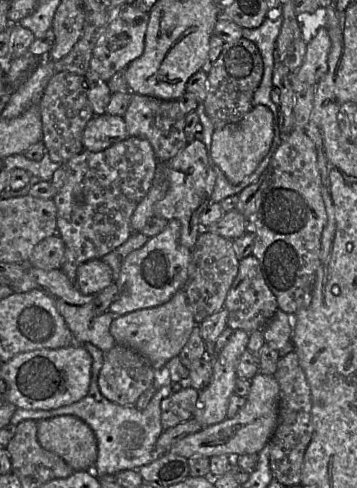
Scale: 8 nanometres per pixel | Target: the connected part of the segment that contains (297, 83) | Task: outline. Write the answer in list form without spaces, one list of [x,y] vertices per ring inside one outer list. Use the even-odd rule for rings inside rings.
[[[325,26],[320,27],[317,34],[307,44],[306,55],[300,68],[290,74],[290,82],[294,92],[316,86],[328,71],[328,55],[331,40]]]

